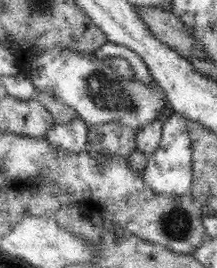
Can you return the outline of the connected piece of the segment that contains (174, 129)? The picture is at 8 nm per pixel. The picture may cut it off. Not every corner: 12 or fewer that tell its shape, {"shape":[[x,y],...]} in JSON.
{"shape":[[177,112],[142,177],[155,194],[192,187],[192,142]]}

